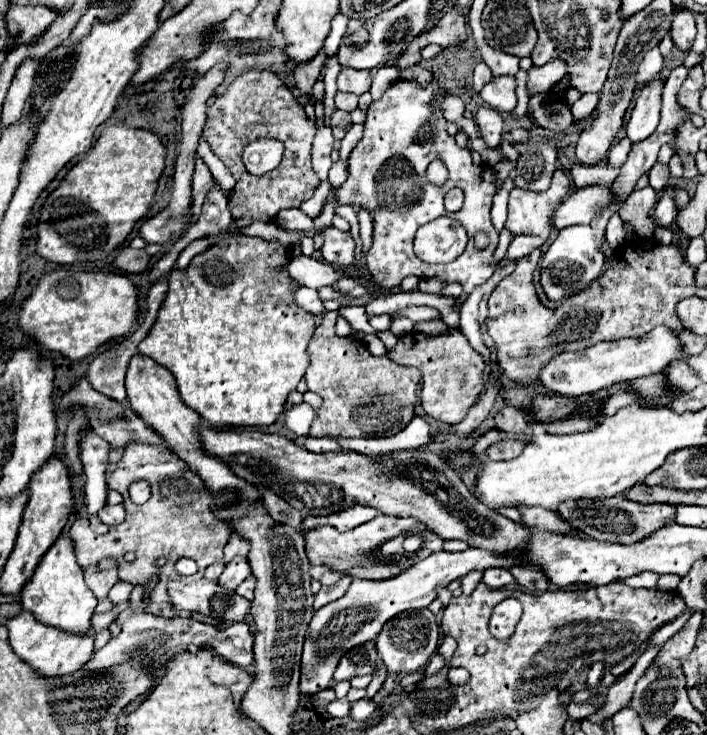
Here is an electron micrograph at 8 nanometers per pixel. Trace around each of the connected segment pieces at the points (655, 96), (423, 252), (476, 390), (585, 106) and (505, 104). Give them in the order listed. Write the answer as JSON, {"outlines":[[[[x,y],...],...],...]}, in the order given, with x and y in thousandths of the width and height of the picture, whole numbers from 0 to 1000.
{"outlines":[[[[926,103],[915,112],[898,139],[890,166],[884,169],[887,188],[893,193],[907,193],[909,188],[921,185],[932,169],[932,150],[935,150],[935,122],[938,122],[938,103]]],[[[615,297],[598,305],[590,313],[586,325],[586,341],[598,356],[607,359],[629,359],[644,354],[661,335],[658,310],[635,297]]],[[[632,446],[632,452],[621,457],[604,457],[584,449],[581,454],[564,460],[562,473],[547,479],[547,484],[562,495],[595,503],[595,550],[610,569],[624,574],[652,574],[689,528],[686,493],[680,482],[666,473],[649,446]]],[[[825,128],[825,131],[808,144],[810,161],[813,161],[813,163],[830,161],[830,158],[844,147],[844,139],[847,139],[847,131],[844,131],[844,128]]],[[[703,103],[678,125],[680,133],[703,152],[723,152],[731,144],[728,103]]]]}

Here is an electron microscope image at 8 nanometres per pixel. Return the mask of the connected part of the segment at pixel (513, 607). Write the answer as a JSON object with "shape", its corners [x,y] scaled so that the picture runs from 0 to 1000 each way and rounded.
{"shape":[[[726,814],[711,816],[694,835],[694,863],[706,871],[720,871],[737,838],[737,822]]]}

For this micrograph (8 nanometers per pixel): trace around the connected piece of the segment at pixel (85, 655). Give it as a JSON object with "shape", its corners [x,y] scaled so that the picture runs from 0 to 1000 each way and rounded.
{"shape":[[[33,833],[10,846],[13,857],[13,876],[18,887],[44,906],[58,922],[75,922],[75,920],[92,920],[115,912],[126,895],[132,893],[132,857],[123,865],[100,865],[98,860],[86,860],[81,854],[64,852],[50,844],[44,833]]]}

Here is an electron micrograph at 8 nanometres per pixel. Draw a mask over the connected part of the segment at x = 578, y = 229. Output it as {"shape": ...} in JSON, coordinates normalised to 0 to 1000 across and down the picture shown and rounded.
{"shape":[[[864,280],[861,288],[853,288],[850,294],[842,294],[836,305],[830,307],[805,307],[791,313],[788,324],[771,343],[765,354],[765,389],[777,408],[788,411],[796,408],[799,403],[810,403],[830,392],[842,378],[853,373],[856,365],[856,348],[853,348],[853,321],[856,321],[856,307],[861,294],[873,288],[873,280]]]}

